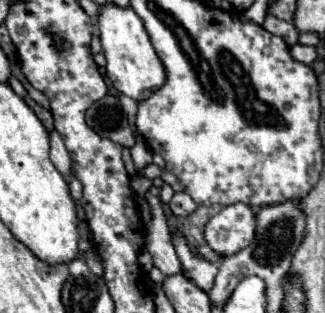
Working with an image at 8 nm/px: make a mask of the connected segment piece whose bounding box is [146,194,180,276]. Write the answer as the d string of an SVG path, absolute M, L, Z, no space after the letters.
M146 194L148 204L152 208L152 222L148 224L146 232L146 250L152 254L154 264L166 274L178 274L180 272L180 260L174 252L172 240L170 240L170 230L166 224L166 216L162 210L162 202L156 196Z

